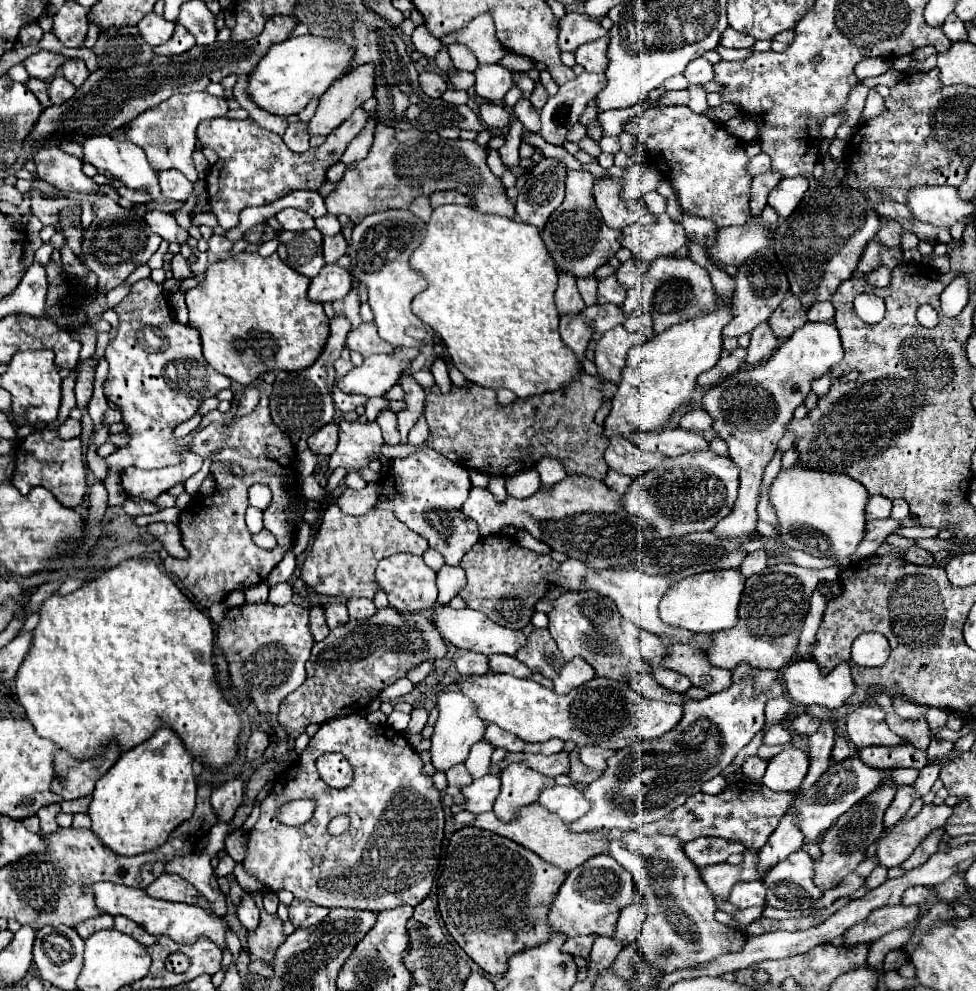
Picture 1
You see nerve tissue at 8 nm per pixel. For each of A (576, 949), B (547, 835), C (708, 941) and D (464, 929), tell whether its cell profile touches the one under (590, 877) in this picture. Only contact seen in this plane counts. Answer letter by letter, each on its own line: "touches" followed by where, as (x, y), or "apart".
A: touches (582, 935)
B: touches (584, 861)
C: touches (624, 869)
D: touches (552, 902)

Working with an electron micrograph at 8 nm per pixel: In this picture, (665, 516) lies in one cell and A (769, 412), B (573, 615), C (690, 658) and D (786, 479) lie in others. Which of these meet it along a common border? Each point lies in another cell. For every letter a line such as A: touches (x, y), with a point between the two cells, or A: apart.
A: touches (737, 491)
B: apart
C: apart
D: apart

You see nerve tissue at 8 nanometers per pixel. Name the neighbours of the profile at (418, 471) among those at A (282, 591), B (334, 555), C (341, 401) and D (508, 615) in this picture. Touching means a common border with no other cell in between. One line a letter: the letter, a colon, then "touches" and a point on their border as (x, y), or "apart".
A: apart
B: touches (404, 523)
C: apart
D: touches (468, 551)

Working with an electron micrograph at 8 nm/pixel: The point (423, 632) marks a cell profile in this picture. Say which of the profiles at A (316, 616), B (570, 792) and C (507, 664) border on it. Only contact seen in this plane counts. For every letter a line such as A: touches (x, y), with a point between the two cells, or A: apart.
A: touches (324, 638)
B: apart
C: apart

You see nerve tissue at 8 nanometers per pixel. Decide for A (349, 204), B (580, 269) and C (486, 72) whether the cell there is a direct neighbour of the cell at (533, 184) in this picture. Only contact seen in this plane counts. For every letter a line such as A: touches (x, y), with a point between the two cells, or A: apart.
A: touches (514, 209)
B: touches (561, 203)
C: apart

